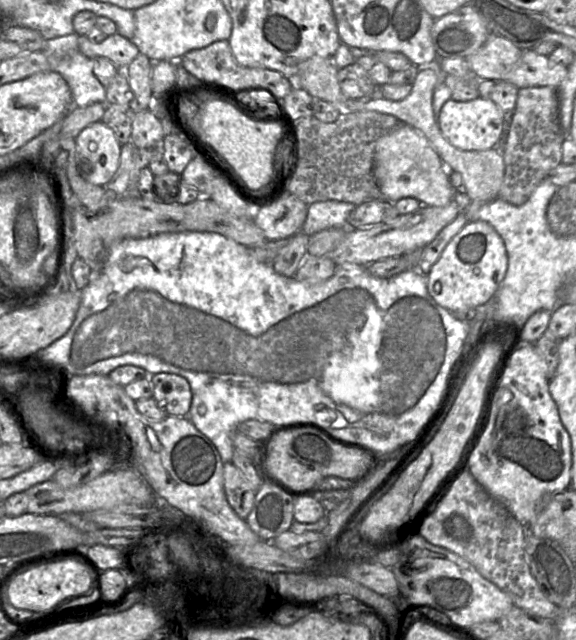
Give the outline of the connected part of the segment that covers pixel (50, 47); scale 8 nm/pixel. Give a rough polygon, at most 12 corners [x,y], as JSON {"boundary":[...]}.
{"boundary":[[72,33],[44,41],[70,87],[73,106],[106,102],[93,59]]}

